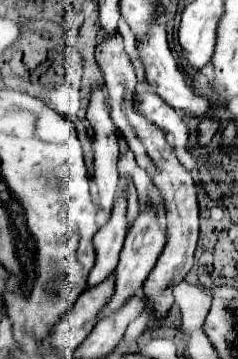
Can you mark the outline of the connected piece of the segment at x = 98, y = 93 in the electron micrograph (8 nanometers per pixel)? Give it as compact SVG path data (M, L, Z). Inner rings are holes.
M97 82L91 84L87 120L93 128L93 164L95 164L95 184L99 188L99 204L107 212L111 212L115 190L119 184L117 172L119 132L107 112L105 92Z

